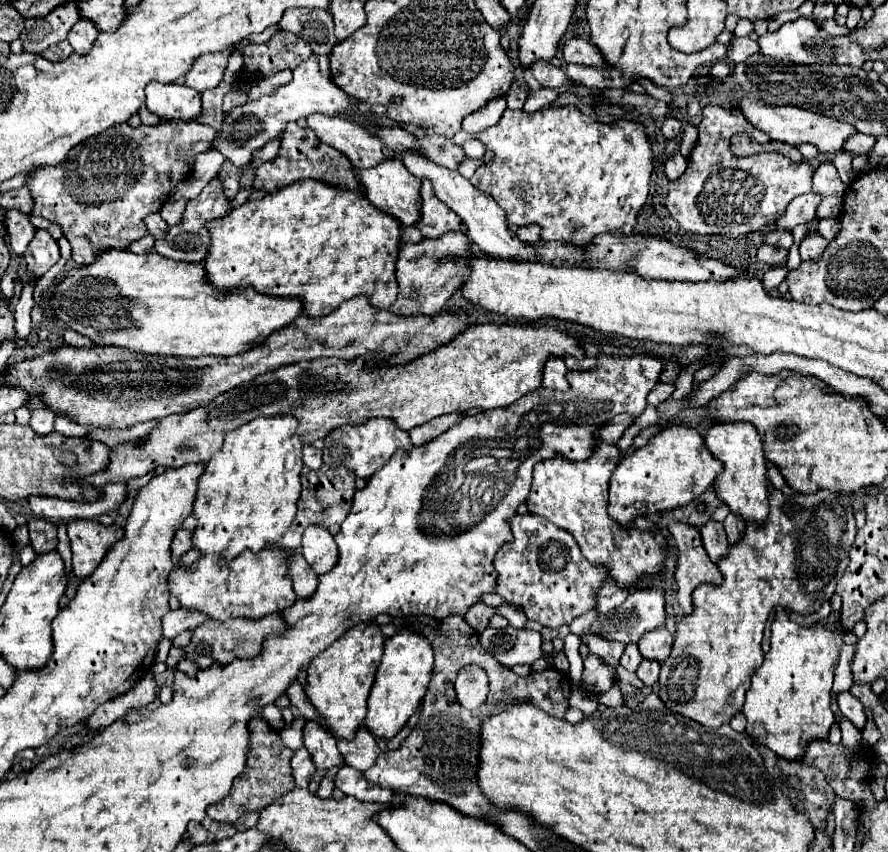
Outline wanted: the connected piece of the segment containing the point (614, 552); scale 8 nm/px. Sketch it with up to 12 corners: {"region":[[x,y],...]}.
{"region":[[620,449],[540,461],[526,507],[622,587],[662,571],[658,527],[608,515]]}

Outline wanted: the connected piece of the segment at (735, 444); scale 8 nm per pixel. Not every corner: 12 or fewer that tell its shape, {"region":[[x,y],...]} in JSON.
{"region":[[712,423],[724,463],[716,493],[746,521],[768,515],[762,439],[752,423]]}

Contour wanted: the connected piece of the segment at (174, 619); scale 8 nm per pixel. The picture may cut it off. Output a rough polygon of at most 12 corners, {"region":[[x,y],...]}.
{"region":[[188,609],[168,611],[162,619],[164,637],[174,639],[208,617]]}

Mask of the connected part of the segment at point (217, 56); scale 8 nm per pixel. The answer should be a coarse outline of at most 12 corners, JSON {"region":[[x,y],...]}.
{"region":[[230,51],[202,55],[186,85],[200,93],[224,79]]}

